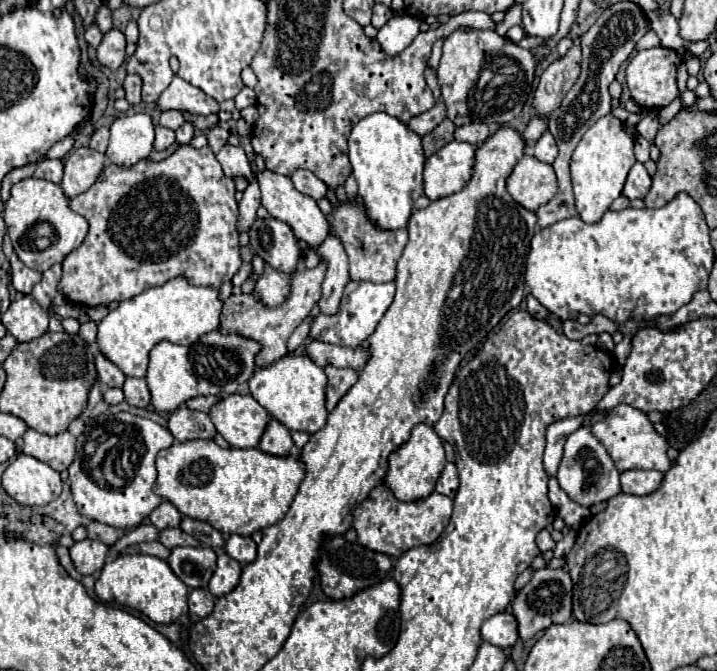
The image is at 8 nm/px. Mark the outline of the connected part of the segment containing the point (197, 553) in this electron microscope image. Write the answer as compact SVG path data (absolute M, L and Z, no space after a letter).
M206 546L172 548L168 564L188 588L206 588L216 570L216 552Z

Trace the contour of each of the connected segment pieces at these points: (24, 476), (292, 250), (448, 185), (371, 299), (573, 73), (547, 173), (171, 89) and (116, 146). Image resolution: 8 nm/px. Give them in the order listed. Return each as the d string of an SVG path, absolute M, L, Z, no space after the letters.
M18 454L2 474L2 488L24 506L46 506L62 490L60 474L34 456Z
M256 218L250 228L250 246L276 270L294 272L300 262L300 246L292 228L276 218Z
M454 140L428 158L424 164L424 194L436 200L462 190L472 178L476 150L474 144Z
M358 282L356 290L352 290L350 294L346 294L340 302L340 308L336 314L318 314L312 320L310 326L310 338L326 342L326 344L336 344L336 346L350 346L350 348L358 348L376 328L378 320L384 316L384 312L388 310L388 306L392 304L394 298L394 282L386 282L386 284L372 284L372 282Z
M576 38L566 56L562 56L558 62L552 62L542 72L532 102L532 110L536 116L546 118L560 106L566 92L574 86L574 82L580 76L580 60L582 60L580 38Z
M532 154L522 156L522 160L512 170L506 186L508 186L508 194L520 206L532 212L548 204L558 192L554 168L546 162L540 162Z
M174 78L158 100L158 110L170 110L170 108L204 116L220 112L220 104L214 98L206 96L200 88L184 82L182 78Z
M148 114L116 118L110 126L110 144L106 156L116 166L134 166L148 158L154 144L154 124Z

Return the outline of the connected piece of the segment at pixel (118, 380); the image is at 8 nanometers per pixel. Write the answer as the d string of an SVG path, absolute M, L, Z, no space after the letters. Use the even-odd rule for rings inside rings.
M102 354L96 356L96 370L98 370L100 384L104 384L108 388L122 388L126 376L120 374L120 370L116 366L112 366L112 362L108 362Z

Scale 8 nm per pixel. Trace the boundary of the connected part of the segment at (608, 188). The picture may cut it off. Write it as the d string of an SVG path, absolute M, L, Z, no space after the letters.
M612 114L602 116L594 126L588 128L588 132L578 142L572 162L570 162L570 174L572 174L572 192L578 216L586 224L596 224L604 216L604 212L610 208L612 200L616 200L622 194L628 170L632 168L632 162L636 162L634 156L634 140L630 134L624 132L622 122L614 118Z

